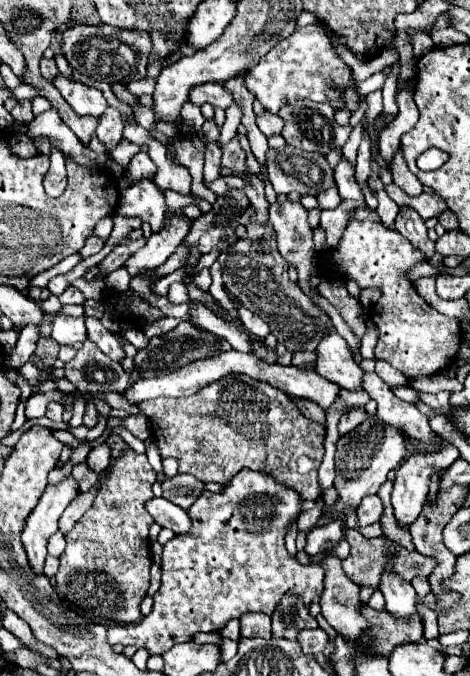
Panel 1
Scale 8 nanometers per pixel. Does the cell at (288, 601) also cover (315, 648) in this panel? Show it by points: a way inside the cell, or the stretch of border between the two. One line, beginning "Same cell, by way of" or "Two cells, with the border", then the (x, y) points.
Two cells, with the border (296, 641), (301, 630), (315, 629), (318, 627)

